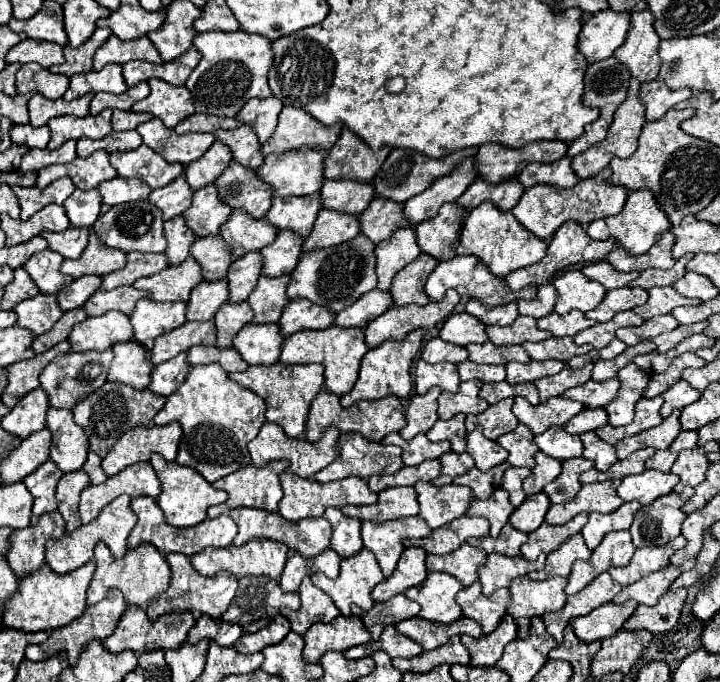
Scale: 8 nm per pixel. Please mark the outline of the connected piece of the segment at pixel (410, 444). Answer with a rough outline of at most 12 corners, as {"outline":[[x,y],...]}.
{"outline":[[391,432],[381,442],[403,450],[403,464],[417,466],[441,458],[449,442],[431,442],[425,434],[403,440]]}

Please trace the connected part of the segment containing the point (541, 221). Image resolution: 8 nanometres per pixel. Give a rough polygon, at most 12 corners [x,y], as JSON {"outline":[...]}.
{"outline":[[601,176],[533,186],[511,212],[549,240],[565,222],[619,214],[625,188]]}

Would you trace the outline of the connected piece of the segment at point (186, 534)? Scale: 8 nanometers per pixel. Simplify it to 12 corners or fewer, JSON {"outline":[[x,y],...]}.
{"outline":[[133,498],[137,524],[127,548],[193,556],[227,548],[237,536],[229,514],[191,528],[165,522],[155,498]]}

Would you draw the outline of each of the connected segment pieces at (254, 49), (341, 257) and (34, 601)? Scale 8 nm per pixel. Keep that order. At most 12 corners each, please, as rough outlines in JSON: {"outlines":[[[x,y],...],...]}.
{"outlines":[[[203,32],[187,78],[195,110],[237,116],[267,98],[271,42]],[[367,236],[303,254],[287,298],[333,314],[377,286]],[[93,562],[19,582],[3,626],[55,630],[85,610]]]}

